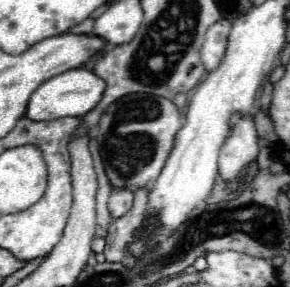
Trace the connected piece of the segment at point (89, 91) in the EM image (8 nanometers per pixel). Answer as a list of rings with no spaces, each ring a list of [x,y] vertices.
[[[80,67],[80,69],[70,69],[66,73],[60,73],[48,81],[44,81],[30,97],[30,103],[26,105],[26,117],[32,121],[50,121],[58,117],[82,117],[88,111],[92,111],[98,101],[102,99],[102,93],[106,89],[106,83],[94,75],[90,69]]]

